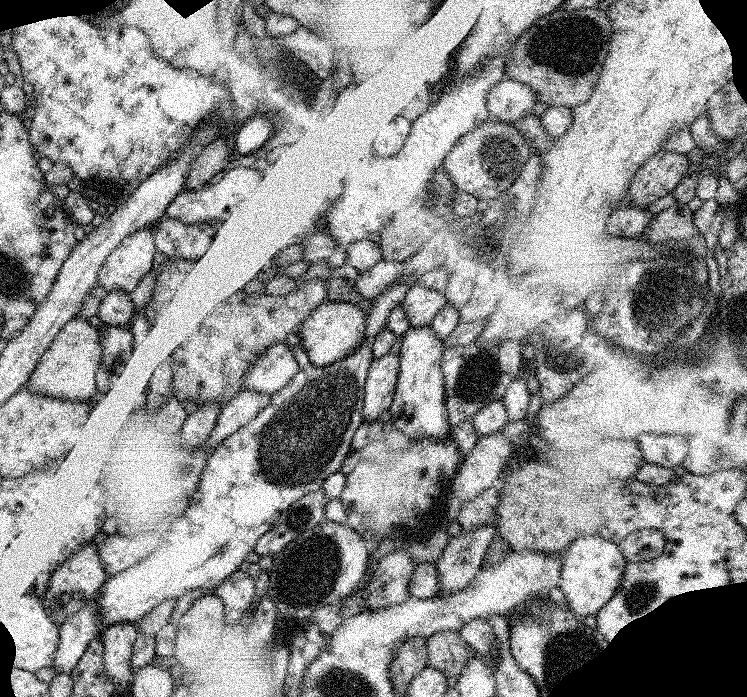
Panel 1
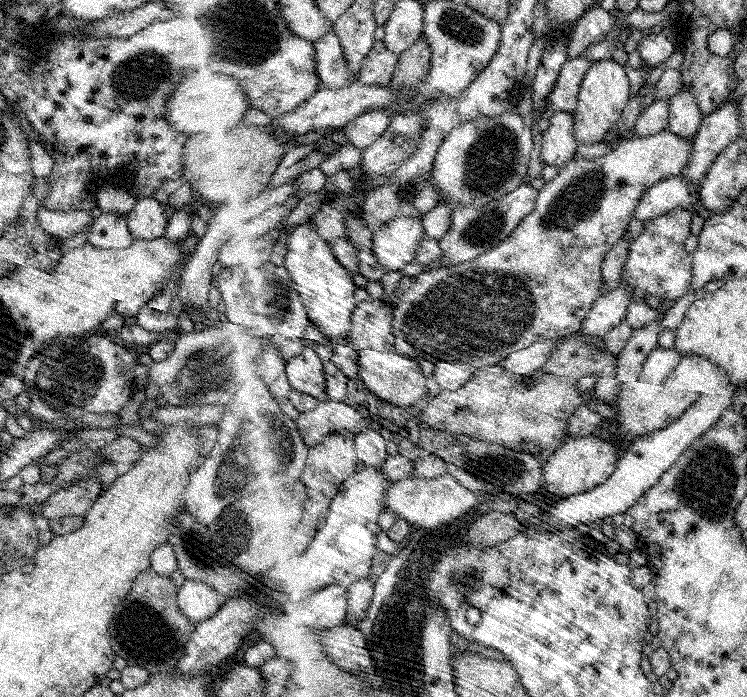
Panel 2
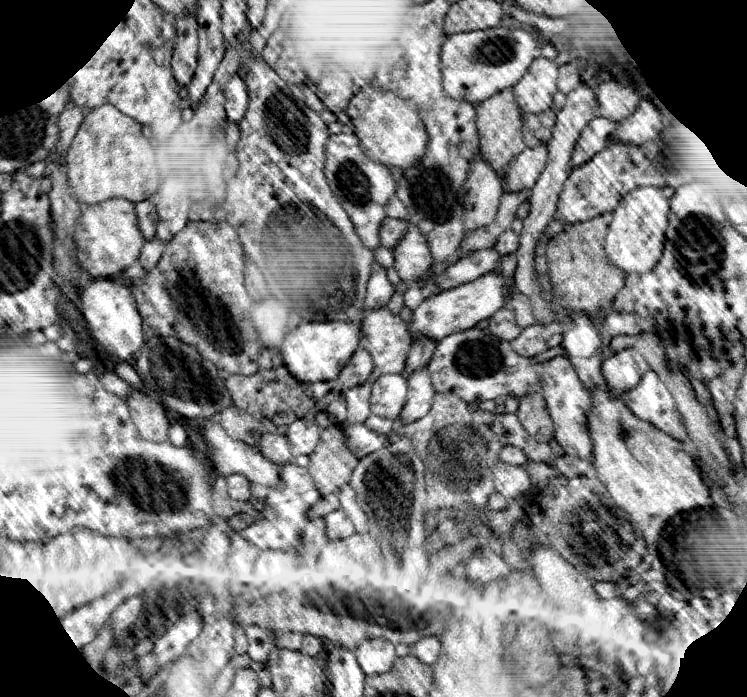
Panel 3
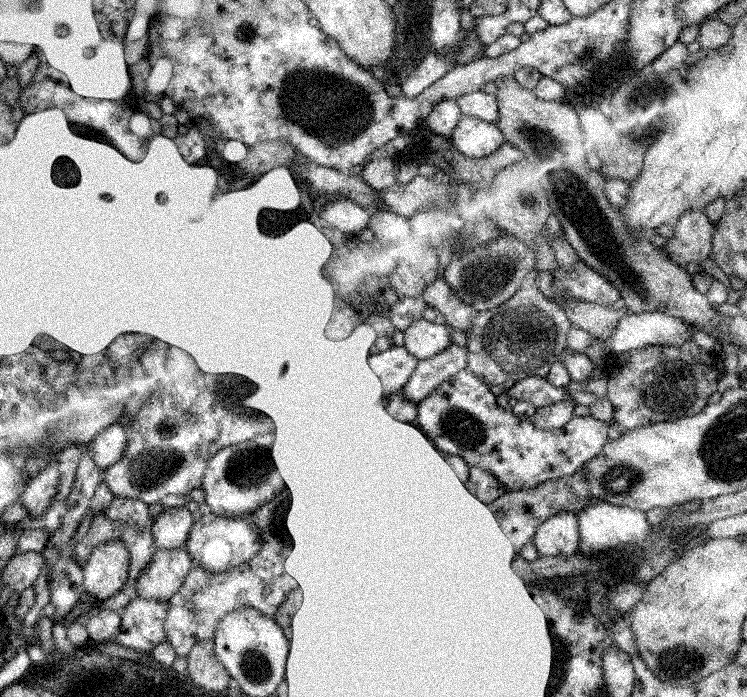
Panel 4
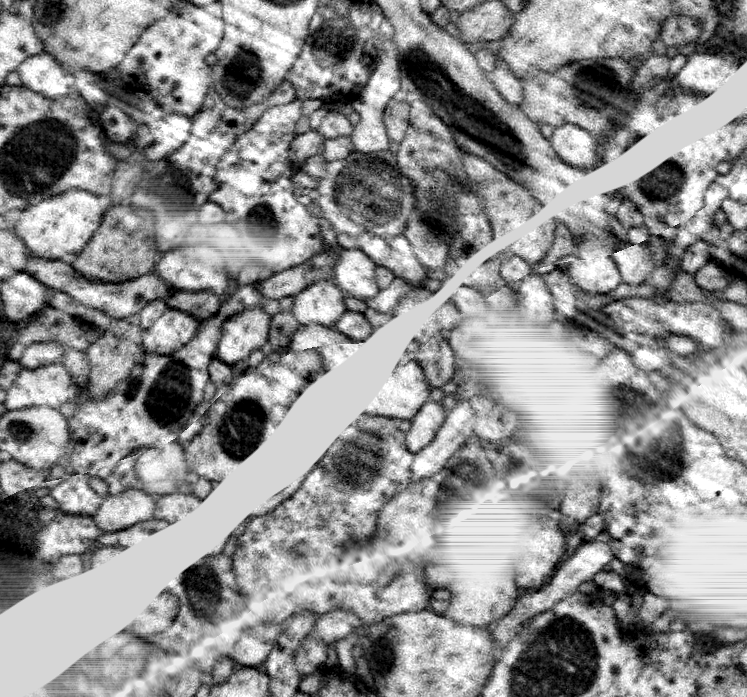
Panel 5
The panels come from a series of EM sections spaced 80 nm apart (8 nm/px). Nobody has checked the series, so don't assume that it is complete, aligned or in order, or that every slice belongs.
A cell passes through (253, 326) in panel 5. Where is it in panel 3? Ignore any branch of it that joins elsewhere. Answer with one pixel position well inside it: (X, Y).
(412, 258)

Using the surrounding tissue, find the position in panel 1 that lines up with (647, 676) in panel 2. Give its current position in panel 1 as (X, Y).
(26, 80)

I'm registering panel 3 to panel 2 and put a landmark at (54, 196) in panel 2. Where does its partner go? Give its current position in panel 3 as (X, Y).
(716, 400)

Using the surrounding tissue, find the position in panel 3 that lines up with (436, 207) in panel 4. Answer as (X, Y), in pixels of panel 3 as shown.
(303, 497)

